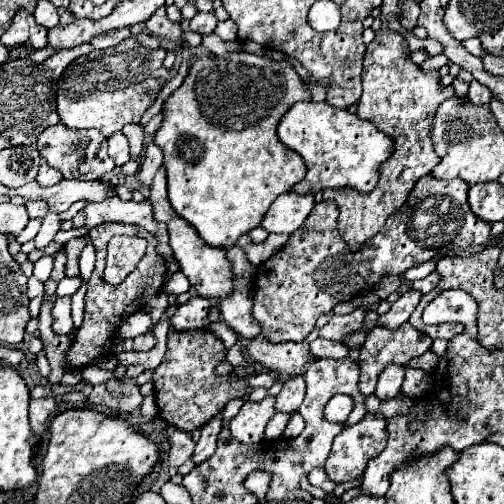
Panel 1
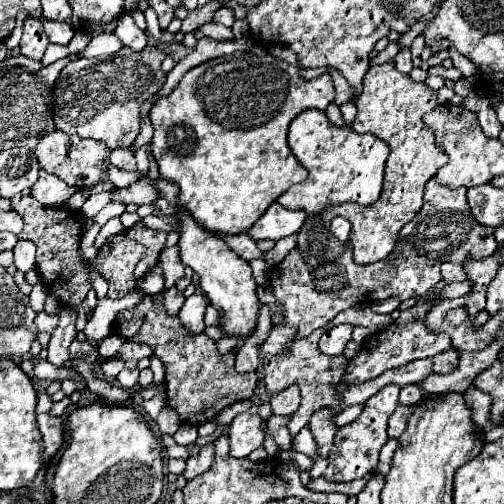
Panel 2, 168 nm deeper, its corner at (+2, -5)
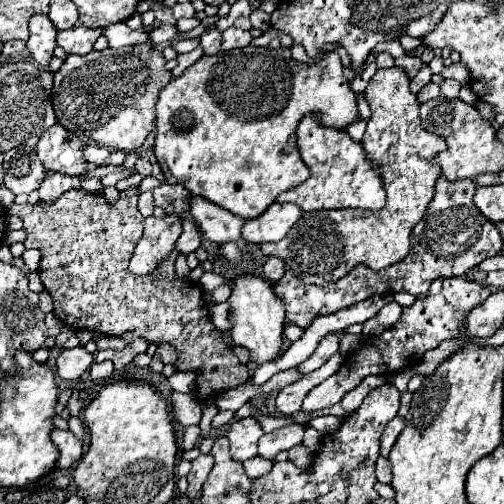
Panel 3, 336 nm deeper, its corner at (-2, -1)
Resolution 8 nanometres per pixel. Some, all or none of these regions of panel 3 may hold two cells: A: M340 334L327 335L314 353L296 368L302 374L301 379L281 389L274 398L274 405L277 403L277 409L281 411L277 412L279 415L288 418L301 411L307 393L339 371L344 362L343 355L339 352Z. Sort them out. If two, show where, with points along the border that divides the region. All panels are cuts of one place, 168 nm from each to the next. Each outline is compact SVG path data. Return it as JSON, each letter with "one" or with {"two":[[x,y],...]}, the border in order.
{"A":{"two":[[338,351],[318,368],[302,375]]}}

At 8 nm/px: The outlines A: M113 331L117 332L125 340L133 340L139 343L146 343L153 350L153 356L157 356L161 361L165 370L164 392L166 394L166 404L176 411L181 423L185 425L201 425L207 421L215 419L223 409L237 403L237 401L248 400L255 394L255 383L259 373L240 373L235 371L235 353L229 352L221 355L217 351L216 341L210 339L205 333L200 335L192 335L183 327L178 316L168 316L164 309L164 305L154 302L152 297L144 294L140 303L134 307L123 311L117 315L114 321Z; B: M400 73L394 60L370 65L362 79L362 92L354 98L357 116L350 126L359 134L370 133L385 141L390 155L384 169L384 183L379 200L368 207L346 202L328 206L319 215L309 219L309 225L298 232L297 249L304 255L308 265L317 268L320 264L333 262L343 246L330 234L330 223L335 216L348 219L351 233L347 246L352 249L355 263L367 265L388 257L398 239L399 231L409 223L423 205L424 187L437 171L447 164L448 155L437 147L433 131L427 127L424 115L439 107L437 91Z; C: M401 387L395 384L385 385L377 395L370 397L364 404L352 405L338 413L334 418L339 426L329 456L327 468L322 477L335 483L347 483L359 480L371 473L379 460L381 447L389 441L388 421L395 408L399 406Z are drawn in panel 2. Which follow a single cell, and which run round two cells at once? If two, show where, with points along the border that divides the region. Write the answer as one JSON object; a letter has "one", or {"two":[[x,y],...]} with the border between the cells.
{"A":"one","B":"one","C":{"two":[[364,404],[360,413],[353,420],[339,428]]}}

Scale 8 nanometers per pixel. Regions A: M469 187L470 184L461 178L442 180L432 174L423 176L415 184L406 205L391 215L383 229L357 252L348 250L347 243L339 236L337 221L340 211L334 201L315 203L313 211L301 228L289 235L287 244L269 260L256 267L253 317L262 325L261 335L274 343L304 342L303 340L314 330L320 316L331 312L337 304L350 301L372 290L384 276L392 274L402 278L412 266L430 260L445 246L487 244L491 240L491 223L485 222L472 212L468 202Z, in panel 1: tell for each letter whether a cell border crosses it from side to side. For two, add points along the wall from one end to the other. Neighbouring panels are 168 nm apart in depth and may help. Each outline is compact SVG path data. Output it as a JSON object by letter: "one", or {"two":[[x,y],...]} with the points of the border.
{"A":"one"}

